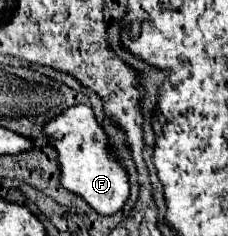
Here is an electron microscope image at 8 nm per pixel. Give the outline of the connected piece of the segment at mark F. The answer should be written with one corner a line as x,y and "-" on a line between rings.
80,104
68,112
62,112
56,116
56,120
50,120
46,124
46,134
60,154
64,188
82,196
102,216
112,216
126,206
130,196
126,166
118,160
118,154
110,144
110,136
104,132
102,124
98,124
90,106

